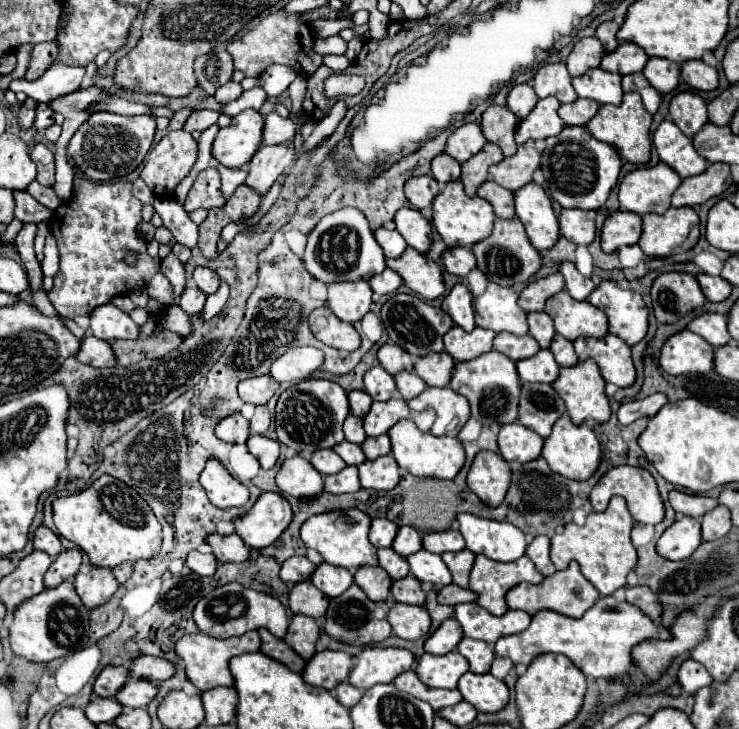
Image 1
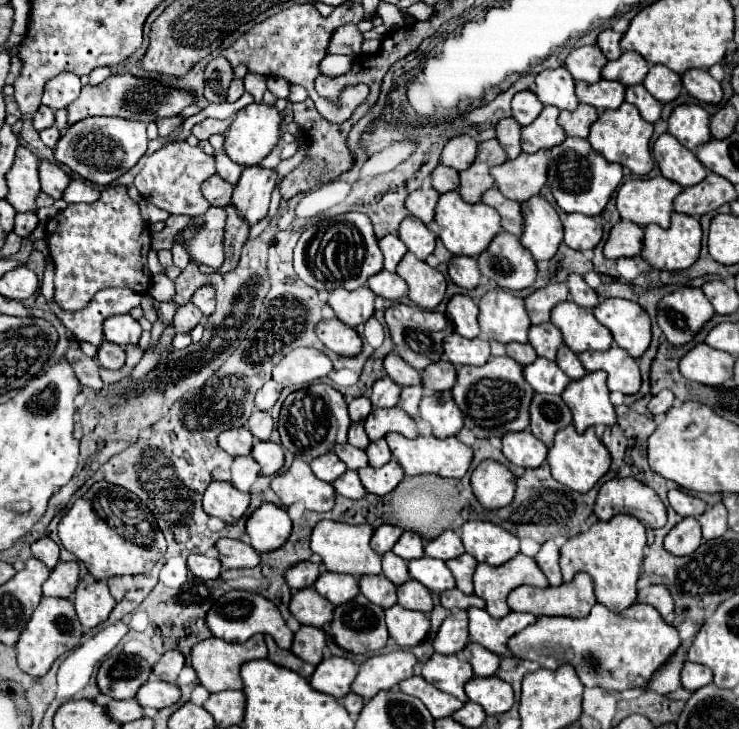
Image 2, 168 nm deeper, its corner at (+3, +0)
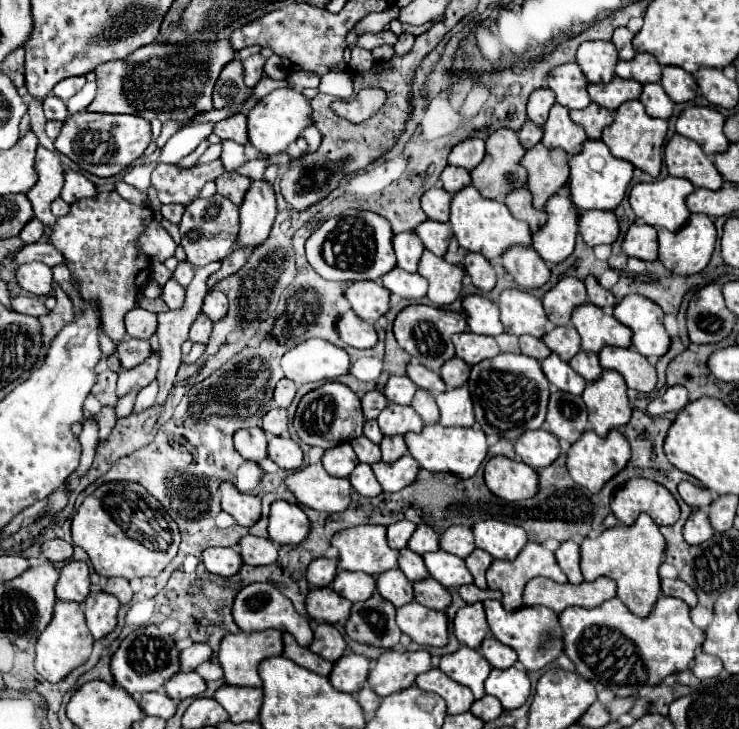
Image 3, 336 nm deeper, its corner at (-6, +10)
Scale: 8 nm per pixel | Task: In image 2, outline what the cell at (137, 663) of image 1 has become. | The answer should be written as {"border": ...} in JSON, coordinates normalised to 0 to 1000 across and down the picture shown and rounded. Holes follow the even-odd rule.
{"border":[[[226,893],[218,901],[218,907],[207,915],[207,926],[218,929],[226,937],[237,937],[248,912],[250,912],[250,901],[245,893]]]}

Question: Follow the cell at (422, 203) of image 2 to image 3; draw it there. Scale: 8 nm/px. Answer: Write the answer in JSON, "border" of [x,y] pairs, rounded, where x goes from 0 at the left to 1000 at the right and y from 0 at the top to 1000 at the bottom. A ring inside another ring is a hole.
{"border":[[[590,254],[571,267],[568,278],[571,278],[571,287],[579,295],[579,300],[604,306],[609,298],[609,273],[612,273],[612,267],[598,254]]]}

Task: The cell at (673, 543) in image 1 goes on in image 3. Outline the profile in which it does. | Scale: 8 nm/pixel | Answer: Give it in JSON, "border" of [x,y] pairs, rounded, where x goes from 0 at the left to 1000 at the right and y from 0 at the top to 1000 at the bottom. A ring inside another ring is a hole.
{"border":[[[942,698],[942,701],[936,701],[936,706],[931,709],[923,731],[926,731],[928,745],[934,745],[934,748],[947,748],[947,745],[953,745],[955,739],[963,737],[966,726],[963,726],[963,720],[961,720],[961,715],[958,715],[958,706],[955,706],[953,701]]]}

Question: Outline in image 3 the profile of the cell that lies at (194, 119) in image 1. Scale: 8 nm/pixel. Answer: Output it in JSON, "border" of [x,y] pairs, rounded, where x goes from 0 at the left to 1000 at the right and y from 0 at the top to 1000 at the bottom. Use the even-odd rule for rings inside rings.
{"border":[[[319,155],[314,160],[306,160],[295,169],[290,169],[290,182],[303,193],[303,191],[314,191],[319,196],[333,199],[336,196],[336,182],[333,182],[333,158],[330,155]]]}

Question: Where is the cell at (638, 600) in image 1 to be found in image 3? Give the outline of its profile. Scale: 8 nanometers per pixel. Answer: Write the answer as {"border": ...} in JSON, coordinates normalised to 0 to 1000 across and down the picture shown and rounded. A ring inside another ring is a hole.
{"border":[[[896,794],[896,813],[907,816],[907,819],[917,819],[923,822],[928,830],[939,833],[942,830],[942,813],[920,794]]]}

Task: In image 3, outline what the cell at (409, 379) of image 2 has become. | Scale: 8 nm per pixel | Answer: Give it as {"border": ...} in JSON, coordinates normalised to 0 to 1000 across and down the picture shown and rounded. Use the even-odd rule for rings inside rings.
{"border":[[[552,498],[549,503],[549,514],[558,520],[558,525],[568,534],[579,534],[582,539],[598,539],[604,534],[601,523],[595,520],[593,512],[576,506],[574,501],[560,501],[560,498]]]}

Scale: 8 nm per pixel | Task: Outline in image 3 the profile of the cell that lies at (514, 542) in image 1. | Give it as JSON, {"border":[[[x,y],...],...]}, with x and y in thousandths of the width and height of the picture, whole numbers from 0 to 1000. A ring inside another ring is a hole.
{"border":[[[655,712],[647,715],[641,723],[644,750],[660,756],[668,767],[698,767],[706,750],[714,745],[709,726],[693,717],[682,717],[674,712]]]}

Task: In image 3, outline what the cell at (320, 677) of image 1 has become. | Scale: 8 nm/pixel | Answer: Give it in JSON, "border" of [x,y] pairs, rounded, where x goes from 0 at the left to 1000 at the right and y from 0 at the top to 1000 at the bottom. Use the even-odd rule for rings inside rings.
{"border":[[[471,893],[465,896],[465,901],[460,901],[460,907],[452,907],[452,915],[444,931],[449,942],[457,948],[484,951],[487,942],[493,942],[498,923],[501,923],[501,904]]]}

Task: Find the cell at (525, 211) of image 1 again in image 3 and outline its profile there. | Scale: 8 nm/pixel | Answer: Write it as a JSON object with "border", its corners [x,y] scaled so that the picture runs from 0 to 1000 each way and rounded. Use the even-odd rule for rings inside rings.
{"border":[[[747,267],[739,276],[739,292],[742,303],[731,317],[720,322],[720,339],[736,358],[758,361],[777,342],[785,289],[769,270]]]}

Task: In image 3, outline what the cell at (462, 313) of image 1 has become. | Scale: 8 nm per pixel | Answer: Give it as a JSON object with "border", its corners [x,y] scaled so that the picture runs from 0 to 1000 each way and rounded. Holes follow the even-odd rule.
{"border":[[[631,405],[625,410],[625,427],[633,443],[633,451],[647,460],[677,460],[682,454],[677,443],[674,418],[652,405]]]}

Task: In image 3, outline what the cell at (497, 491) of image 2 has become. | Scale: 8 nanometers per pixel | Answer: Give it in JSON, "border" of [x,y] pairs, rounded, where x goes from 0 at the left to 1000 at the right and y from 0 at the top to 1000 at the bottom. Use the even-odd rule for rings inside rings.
{"border":[[[666,627],[655,641],[658,668],[685,687],[706,687],[728,674],[728,649],[706,635],[687,627]]]}

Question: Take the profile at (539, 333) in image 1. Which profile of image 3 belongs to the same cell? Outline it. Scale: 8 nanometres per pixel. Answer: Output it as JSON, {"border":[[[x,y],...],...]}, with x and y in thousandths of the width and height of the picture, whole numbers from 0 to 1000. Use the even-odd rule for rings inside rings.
{"border":[[[763,446],[763,449],[747,449],[733,468],[750,481],[755,484],[763,495],[771,495],[782,481],[785,481],[785,460],[774,446]]]}

